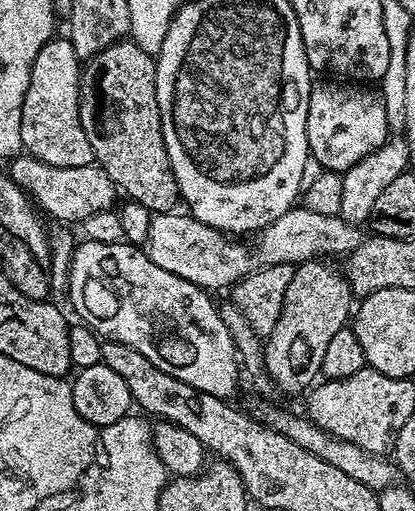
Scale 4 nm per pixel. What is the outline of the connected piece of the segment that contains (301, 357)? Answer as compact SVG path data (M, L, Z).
M323 259L304 261L294 266L294 270L281 315L263 342L265 367L275 380L275 388L280 394L306 394L316 384L323 372L325 351L333 335L345 328L353 313L351 285L346 276L340 270L338 273L331 263Z

